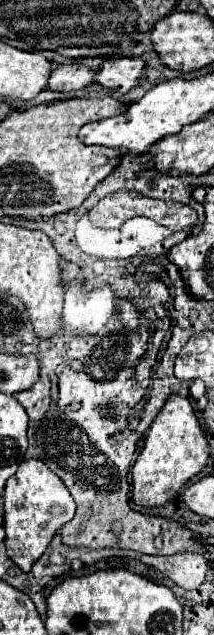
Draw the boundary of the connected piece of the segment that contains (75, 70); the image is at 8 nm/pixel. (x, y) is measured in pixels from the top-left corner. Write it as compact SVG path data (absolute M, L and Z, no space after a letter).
M61 64L49 76L49 88L57 92L71 92L81 90L95 82L97 70L85 64Z

